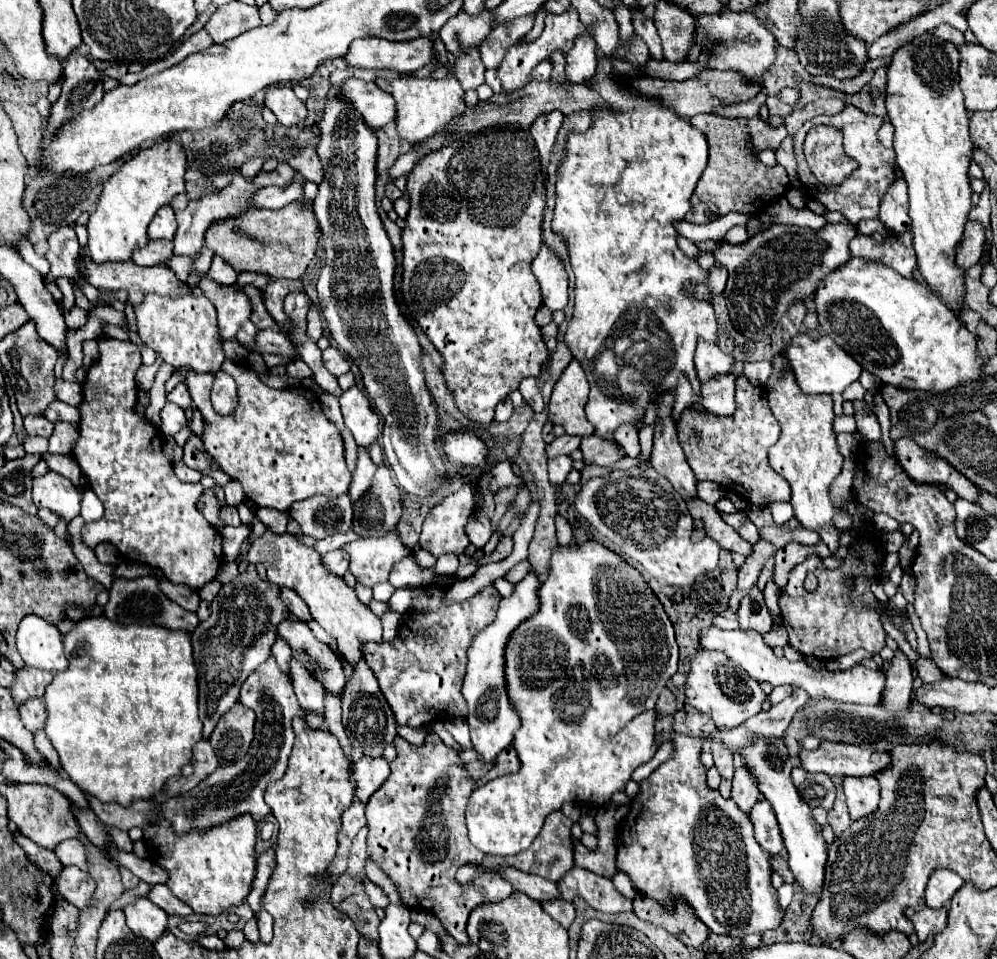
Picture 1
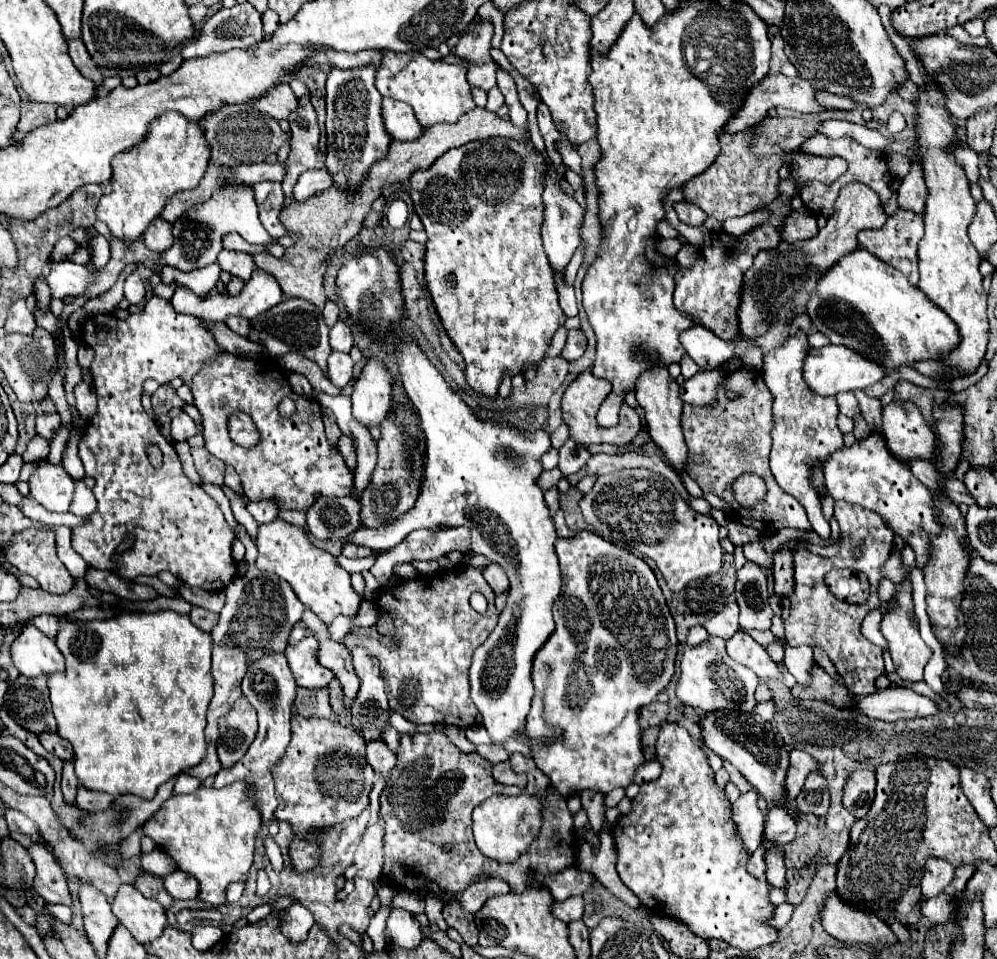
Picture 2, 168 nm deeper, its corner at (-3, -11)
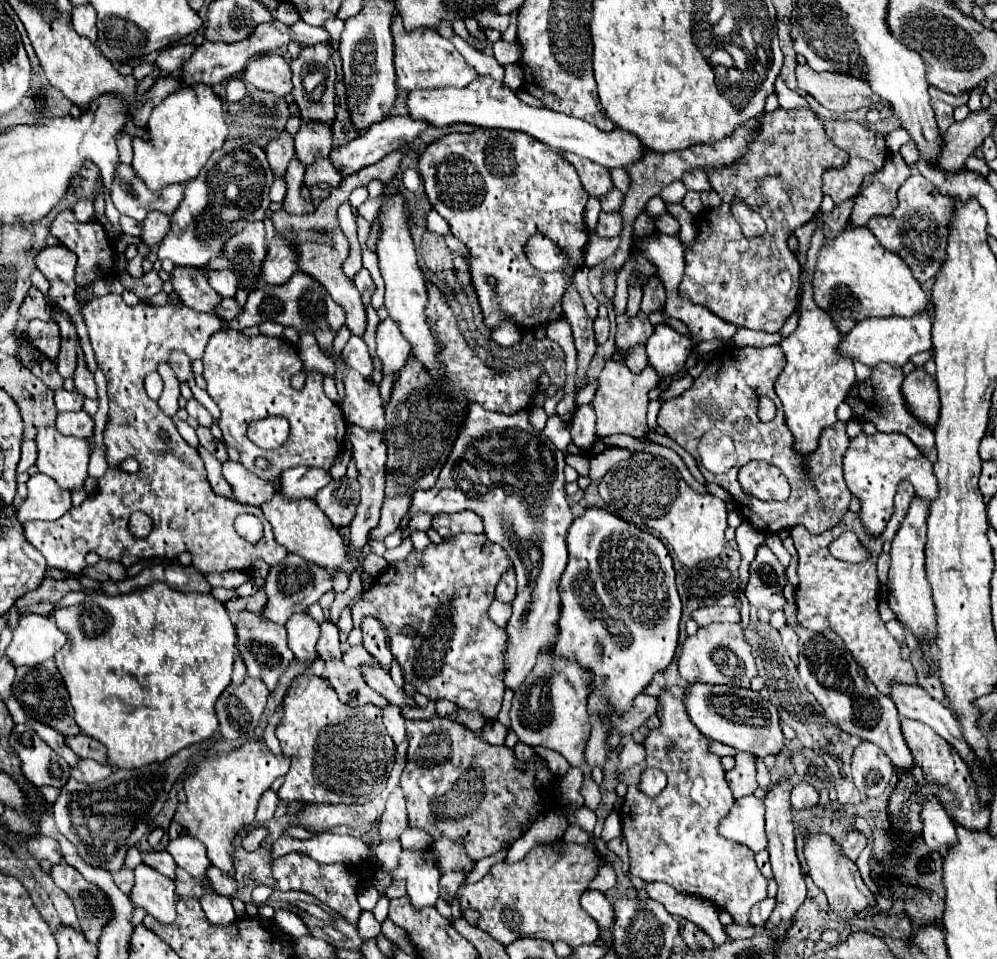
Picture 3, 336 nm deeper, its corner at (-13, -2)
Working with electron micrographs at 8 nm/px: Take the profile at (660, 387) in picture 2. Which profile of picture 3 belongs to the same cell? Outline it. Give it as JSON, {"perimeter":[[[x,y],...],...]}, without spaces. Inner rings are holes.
{"perimeter":[[[657,324],[655,332],[647,340],[649,364],[665,380],[667,376],[683,370],[691,346],[693,344],[687,336],[681,336],[667,324]]]}

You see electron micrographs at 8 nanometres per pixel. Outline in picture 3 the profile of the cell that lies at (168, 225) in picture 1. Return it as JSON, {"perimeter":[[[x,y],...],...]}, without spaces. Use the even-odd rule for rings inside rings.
{"perimeter":[[[149,212],[147,220],[143,220],[141,224],[141,240],[155,250],[159,246],[159,242],[163,240],[163,236],[169,232],[169,216],[163,212]]]}

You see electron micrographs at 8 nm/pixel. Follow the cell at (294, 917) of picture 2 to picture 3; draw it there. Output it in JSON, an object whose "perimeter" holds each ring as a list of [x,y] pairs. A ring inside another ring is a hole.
{"perimeter":[[[277,910],[275,916],[273,916],[273,920],[275,920],[275,924],[277,924],[279,928],[283,928],[283,932],[287,932],[291,938],[309,936],[309,930],[307,930],[307,926],[303,924],[303,920],[301,920],[297,914],[289,912],[289,910]]]}

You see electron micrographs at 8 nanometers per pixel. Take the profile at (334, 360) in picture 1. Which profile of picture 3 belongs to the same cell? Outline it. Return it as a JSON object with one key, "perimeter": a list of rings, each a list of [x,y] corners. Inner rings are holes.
{"perimeter":[[[351,336],[351,340],[347,342],[347,346],[343,348],[343,354],[347,358],[347,364],[357,370],[359,374],[363,374],[365,378],[371,378],[373,374],[373,364],[371,364],[371,354],[367,344],[363,342],[363,338],[359,336]]]}

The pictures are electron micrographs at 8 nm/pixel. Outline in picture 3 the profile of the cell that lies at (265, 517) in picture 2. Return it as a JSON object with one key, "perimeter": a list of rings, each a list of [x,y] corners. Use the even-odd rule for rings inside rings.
{"perimeter":[[[289,468],[281,474],[279,486],[283,494],[289,498],[315,498],[315,494],[329,484],[331,474],[323,472],[323,468]]]}

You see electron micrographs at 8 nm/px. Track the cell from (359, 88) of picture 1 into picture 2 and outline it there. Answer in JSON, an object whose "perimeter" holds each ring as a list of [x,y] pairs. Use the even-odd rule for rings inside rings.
{"perimeter":[[[385,97],[381,103],[381,115],[383,115],[385,129],[391,139],[413,141],[423,131],[423,127],[413,115],[413,109],[407,103],[401,103],[397,99]]]}

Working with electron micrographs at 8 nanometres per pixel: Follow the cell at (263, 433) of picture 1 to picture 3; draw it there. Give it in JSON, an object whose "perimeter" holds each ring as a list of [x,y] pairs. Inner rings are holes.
{"perimeter":[[[223,328],[215,332],[207,342],[203,354],[203,378],[207,382],[207,392],[213,402],[221,408],[221,432],[223,442],[237,448],[241,454],[241,464],[267,482],[275,482],[275,478],[293,466],[319,466],[331,468],[337,460],[337,454],[343,450],[347,424],[341,408],[331,402],[323,392],[323,374],[311,372],[301,390],[293,390],[289,380],[303,368],[303,360],[297,354],[297,346],[285,342],[283,338],[269,336],[245,336],[243,332]],[[283,416],[291,424],[289,440],[277,450],[263,450],[255,446],[247,438],[247,428],[251,422]],[[255,458],[265,458],[269,466],[259,470],[255,466]]]}

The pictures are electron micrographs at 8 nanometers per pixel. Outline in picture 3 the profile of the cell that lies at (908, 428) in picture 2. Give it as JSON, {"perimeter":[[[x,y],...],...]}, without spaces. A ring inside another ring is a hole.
{"perimeter":[[[915,368],[903,382],[903,396],[911,412],[923,424],[933,428],[939,418],[939,392],[935,378],[929,376],[923,368]]]}

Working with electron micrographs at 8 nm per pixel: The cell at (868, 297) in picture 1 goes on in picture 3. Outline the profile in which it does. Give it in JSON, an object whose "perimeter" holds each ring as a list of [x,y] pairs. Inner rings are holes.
{"perimeter":[[[845,226],[819,252],[813,294],[821,310],[833,320],[855,318],[857,322],[873,316],[913,316],[929,306],[921,284],[913,278],[907,264],[889,250],[883,250],[869,228]]]}

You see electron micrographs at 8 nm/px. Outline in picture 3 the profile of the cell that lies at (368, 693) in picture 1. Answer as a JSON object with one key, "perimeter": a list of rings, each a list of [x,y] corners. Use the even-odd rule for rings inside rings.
{"perimeter":[[[367,616],[363,618],[361,624],[363,630],[363,648],[381,664],[391,666],[391,650],[389,650],[389,640],[387,640],[387,630],[383,628],[383,624],[379,620],[375,620],[375,616]]]}

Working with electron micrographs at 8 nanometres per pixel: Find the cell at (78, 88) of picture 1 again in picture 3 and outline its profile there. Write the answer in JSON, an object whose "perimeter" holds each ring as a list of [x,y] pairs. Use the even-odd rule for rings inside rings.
{"perimeter":[[[91,4],[73,8],[73,26],[81,36],[87,36],[93,44],[97,42],[97,16]]]}

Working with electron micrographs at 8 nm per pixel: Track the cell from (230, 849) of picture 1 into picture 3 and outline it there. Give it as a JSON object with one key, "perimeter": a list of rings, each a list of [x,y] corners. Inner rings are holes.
{"perimeter":[[[249,740],[223,756],[205,758],[195,768],[195,772],[185,778],[183,788],[187,794],[187,802],[179,804],[175,820],[187,826],[189,834],[199,838],[207,846],[207,856],[213,866],[229,872],[233,868],[233,836],[237,836],[241,828],[255,822],[259,798],[265,790],[271,788],[275,778],[287,774],[289,766],[291,760],[285,754],[275,756],[263,740]]]}

